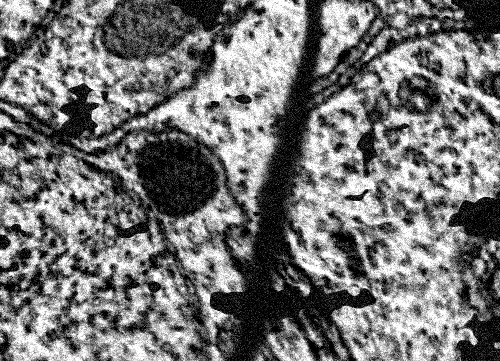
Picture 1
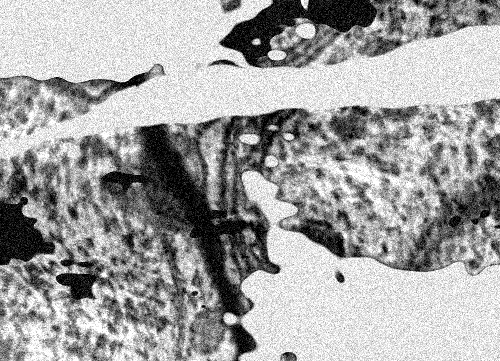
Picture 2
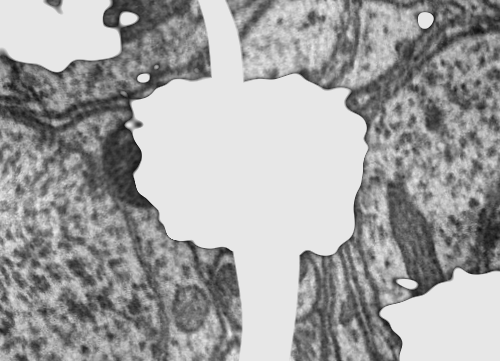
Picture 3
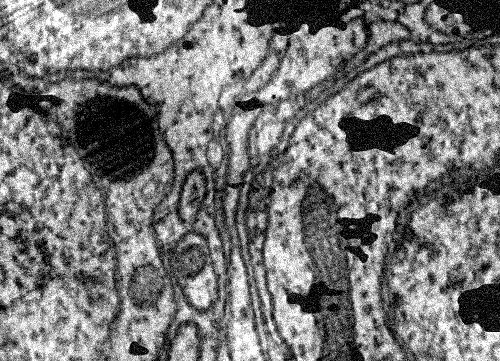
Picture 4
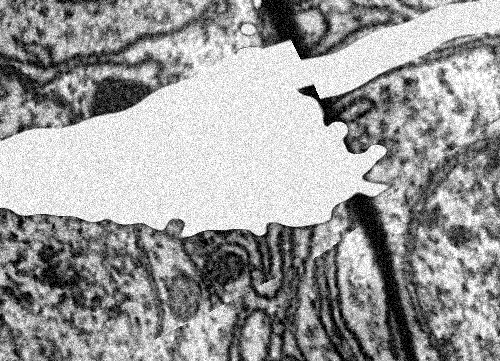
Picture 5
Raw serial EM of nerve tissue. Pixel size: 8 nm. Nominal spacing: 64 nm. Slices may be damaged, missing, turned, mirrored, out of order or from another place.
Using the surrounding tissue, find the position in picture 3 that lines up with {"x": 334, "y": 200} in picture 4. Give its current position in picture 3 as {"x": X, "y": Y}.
{"x": 414, "y": 187}

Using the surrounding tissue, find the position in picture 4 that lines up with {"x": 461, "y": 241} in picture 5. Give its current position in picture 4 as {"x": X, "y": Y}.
{"x": 434, "y": 250}

